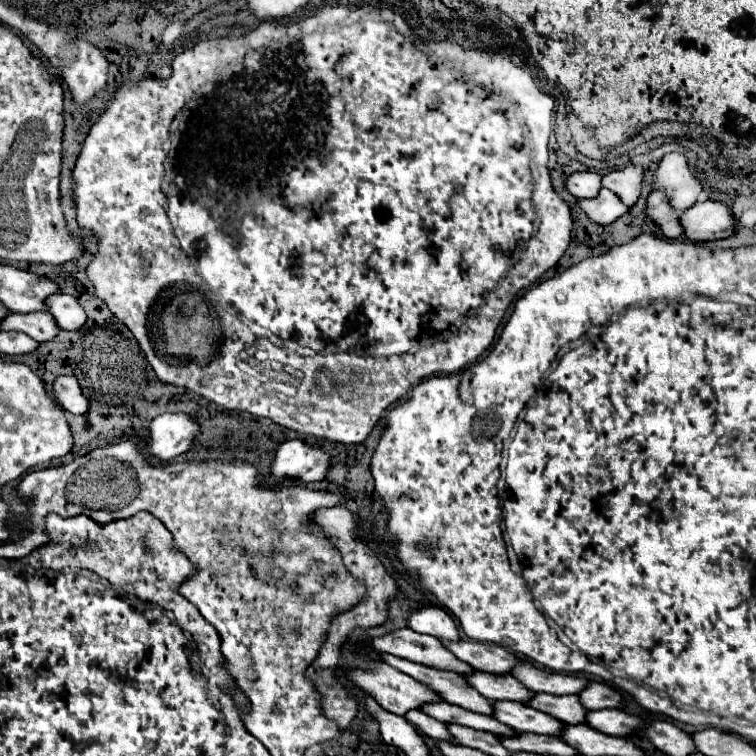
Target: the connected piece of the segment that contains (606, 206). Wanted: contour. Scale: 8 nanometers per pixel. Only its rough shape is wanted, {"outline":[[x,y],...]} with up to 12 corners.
{"outline":[[607,188],[577,204],[595,224],[607,226],[629,208]]}

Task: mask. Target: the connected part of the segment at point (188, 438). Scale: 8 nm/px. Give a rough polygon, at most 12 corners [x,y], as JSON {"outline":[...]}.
{"outline":[[161,414],[149,424],[147,450],[169,462],[189,450],[197,422]]}

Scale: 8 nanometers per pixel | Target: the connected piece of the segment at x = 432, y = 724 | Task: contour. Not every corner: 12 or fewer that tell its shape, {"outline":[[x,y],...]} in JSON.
{"outline":[[421,710],[403,716],[421,734],[433,740],[453,738],[447,726]]}

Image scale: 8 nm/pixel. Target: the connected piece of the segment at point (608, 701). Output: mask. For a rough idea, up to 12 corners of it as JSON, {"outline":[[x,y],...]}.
{"outline":[[587,682],[579,700],[587,710],[619,708],[615,688]]}

